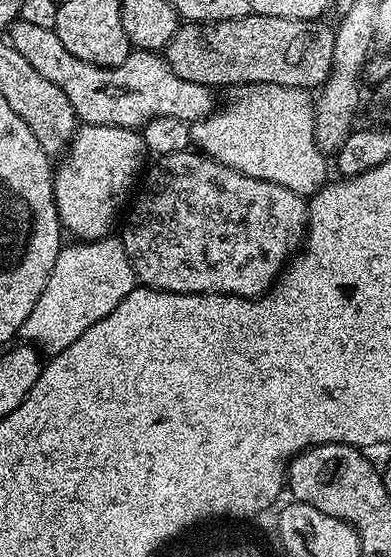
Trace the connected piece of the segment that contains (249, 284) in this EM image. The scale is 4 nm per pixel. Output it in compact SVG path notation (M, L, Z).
M157 117L150 119L144 127L141 128L143 136L143 146L148 152L151 151L155 155L163 155L151 168L148 166L145 171L145 178L142 180L141 186L138 188L137 194L134 196L133 202L130 204L129 210L126 212L125 218L121 223L121 238L123 248L129 257L129 261L135 270L136 280L142 286L154 287L157 291L172 291L173 293L185 293L186 295L240 295L243 299L258 299L260 295L267 294L275 285L276 279L287 266L289 260L300 250L301 244L305 238L307 229L307 205L308 200L302 195L293 193L289 189L285 189L281 185L273 185L269 181L261 181L257 177L245 177L240 171L229 169L225 165L221 165L216 159L210 159L209 156L200 153L198 150L183 151L186 147L192 146L191 129L188 124L177 117Z

